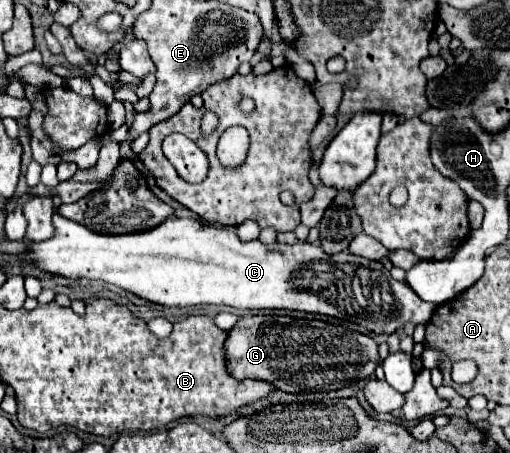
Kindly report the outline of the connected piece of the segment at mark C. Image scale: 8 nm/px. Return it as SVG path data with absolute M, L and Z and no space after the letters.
M53 213L53 225L57 229L55 237L43 243L31 243L29 253L31 261L39 263L39 269L53 275L65 277L89 277L113 283L125 291L131 291L147 301L161 305L231 305L237 309L295 309L307 313L333 315L339 319L351 319L369 331L375 333L393 333L403 329L407 321L427 323L427 319L435 311L435 303L427 303L419 299L407 283L395 281L389 275L389 269L381 261L369 261L343 251L339 255L327 255L319 245L297 241L295 245L271 243L265 245L259 239L241 241L235 229L203 225L199 219L167 219L161 227L153 227L153 231L137 233L137 235L101 235L93 233L79 223L73 223Z

